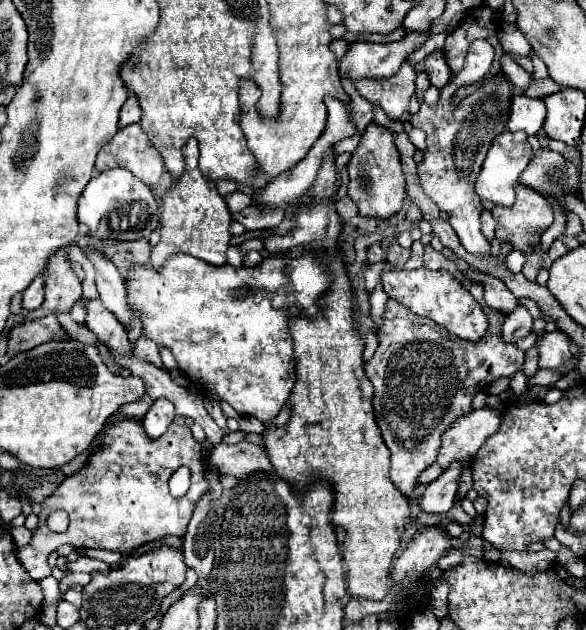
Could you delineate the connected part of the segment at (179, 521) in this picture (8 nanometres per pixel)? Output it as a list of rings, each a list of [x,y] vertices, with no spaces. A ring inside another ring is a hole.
[[[122,418],[106,432],[98,450],[88,458],[88,464],[74,476],[68,476],[56,492],[42,502],[38,530],[32,534],[30,544],[18,550],[18,560],[30,578],[40,580],[50,574],[48,556],[62,544],[126,554],[146,542],[162,540],[164,536],[184,538],[194,502],[206,490],[206,460],[202,456],[202,446],[192,438],[190,428],[172,424],[166,434],[152,440],[146,438],[138,420]],[[180,466],[192,470],[192,486],[184,496],[175,498],[168,491],[168,478]],[[56,510],[64,510],[70,516],[70,526],[62,534],[50,532],[46,526],[46,518]]]

